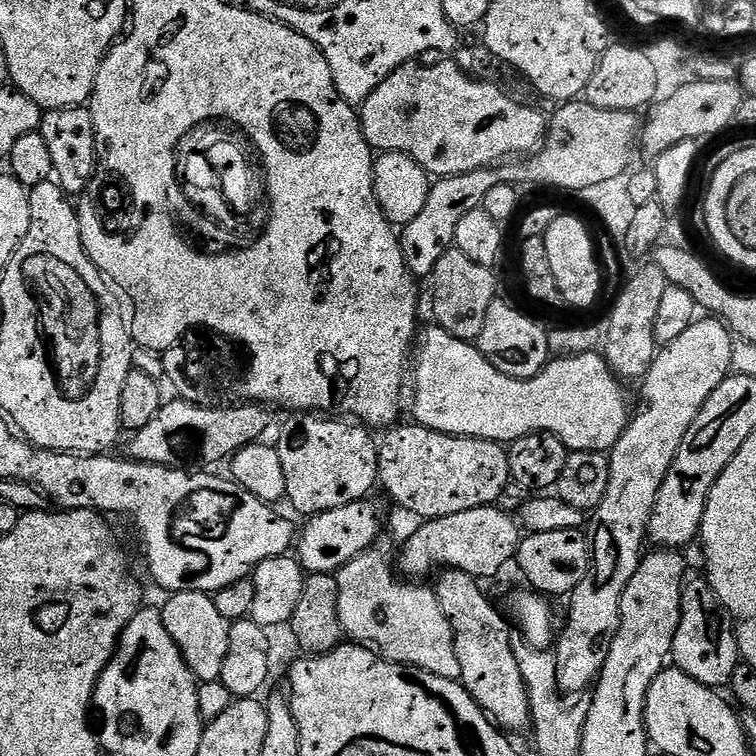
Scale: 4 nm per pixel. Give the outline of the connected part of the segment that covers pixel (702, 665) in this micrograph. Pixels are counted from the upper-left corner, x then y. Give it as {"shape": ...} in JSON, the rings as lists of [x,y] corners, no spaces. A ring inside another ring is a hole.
{"shape":[[[689,579],[682,589],[680,625],[670,660],[690,678],[717,690],[723,689],[723,684],[731,685],[734,670],[742,663],[733,621],[707,579]]]}

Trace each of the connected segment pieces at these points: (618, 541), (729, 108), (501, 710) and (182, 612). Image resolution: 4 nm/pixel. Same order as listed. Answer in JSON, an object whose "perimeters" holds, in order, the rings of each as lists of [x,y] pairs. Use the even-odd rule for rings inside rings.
{"perimeters":[[[[697,318],[690,330],[657,351],[644,375],[644,409],[629,419],[622,438],[610,453],[610,482],[606,498],[594,513],[596,533],[590,536],[591,571],[571,592],[568,625],[565,628],[563,625],[554,645],[561,693],[587,693],[600,678],[614,634],[618,634],[622,594],[630,578],[634,578],[645,551],[648,523],[658,490],[662,490],[662,482],[682,446],[682,438],[686,438],[706,398],[710,398],[732,372],[733,347],[734,336],[723,320]]],[[[693,79],[693,84],[677,87],[666,102],[656,104],[647,113],[648,121],[642,124],[638,144],[650,158],[657,158],[678,142],[703,141],[703,136],[716,136],[736,124],[738,106],[746,99],[746,93],[736,80],[712,81]],[[653,111],[653,112],[652,112]],[[652,112],[652,113],[651,113]]],[[[449,568],[441,571],[435,580],[434,591],[442,606],[442,614],[446,614],[446,618],[452,622],[454,654],[458,654],[458,666],[462,666],[460,683],[497,728],[508,734],[520,732],[523,728],[525,731],[532,718],[530,698],[518,666],[512,640],[514,632],[505,613],[501,609],[500,613],[488,601],[487,594],[476,585],[479,584],[477,577],[457,568]]],[[[174,592],[162,604],[166,630],[178,646],[186,666],[195,674],[197,681],[219,680],[222,665],[226,662],[226,650],[230,650],[232,624],[218,614],[215,599],[206,592]]]]}

